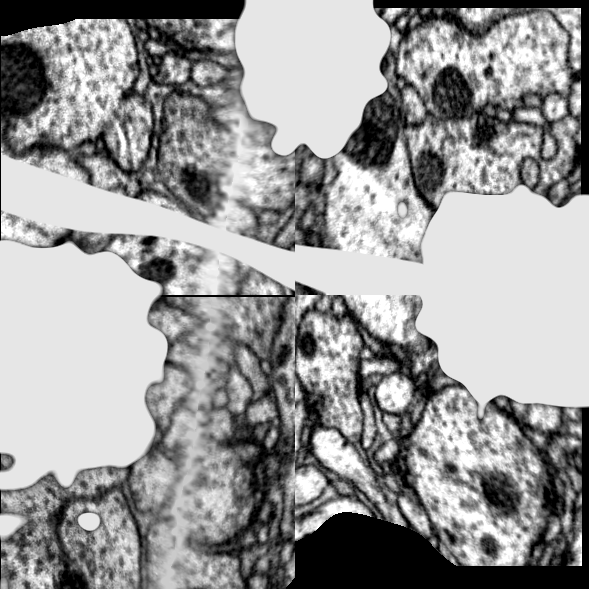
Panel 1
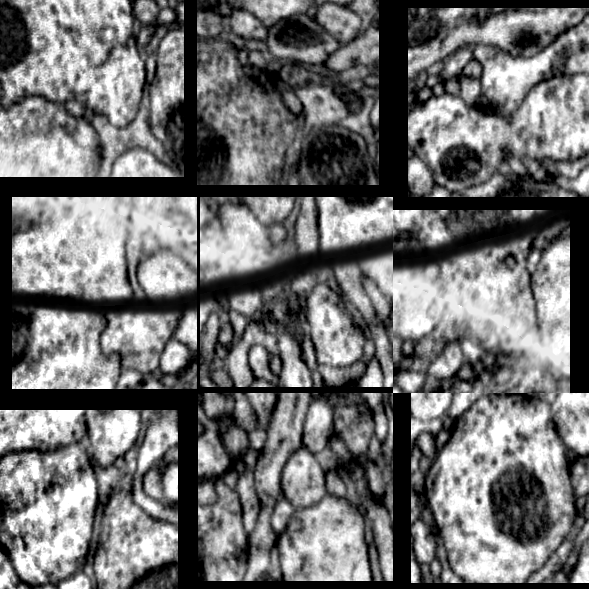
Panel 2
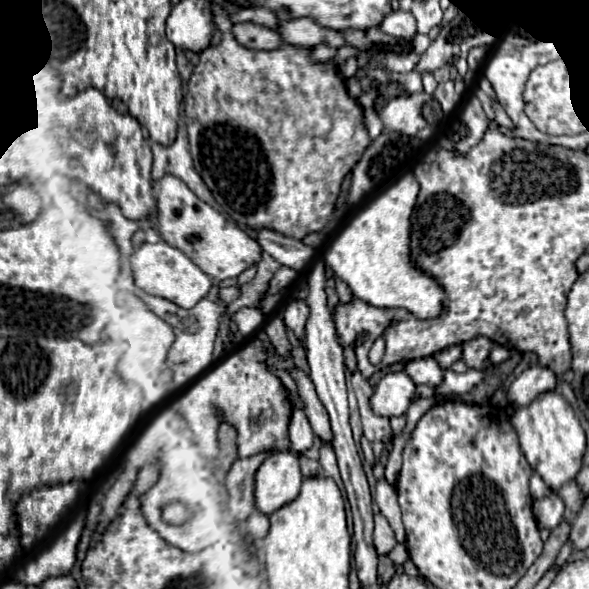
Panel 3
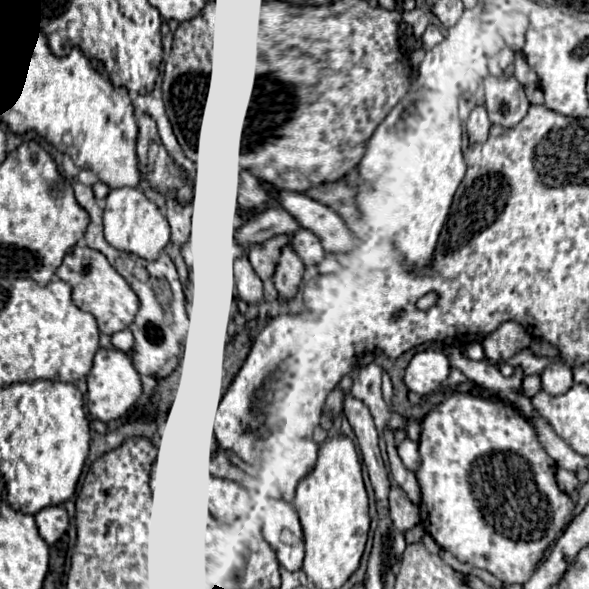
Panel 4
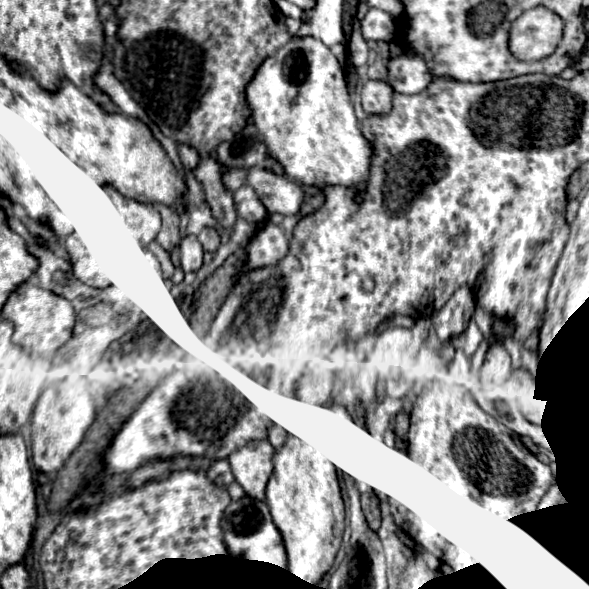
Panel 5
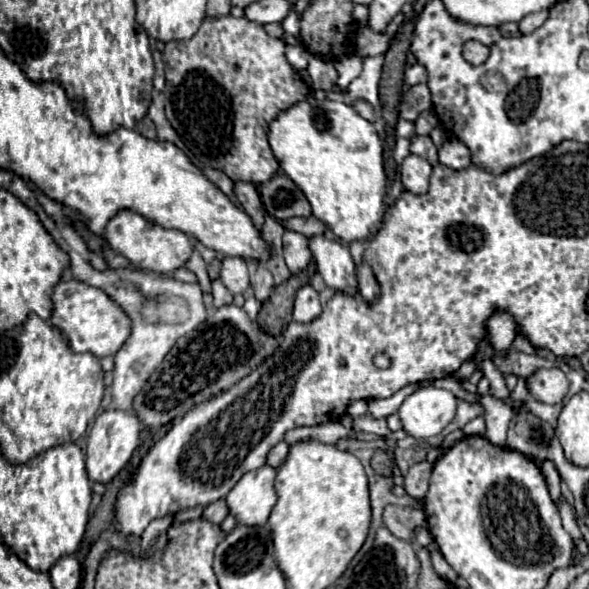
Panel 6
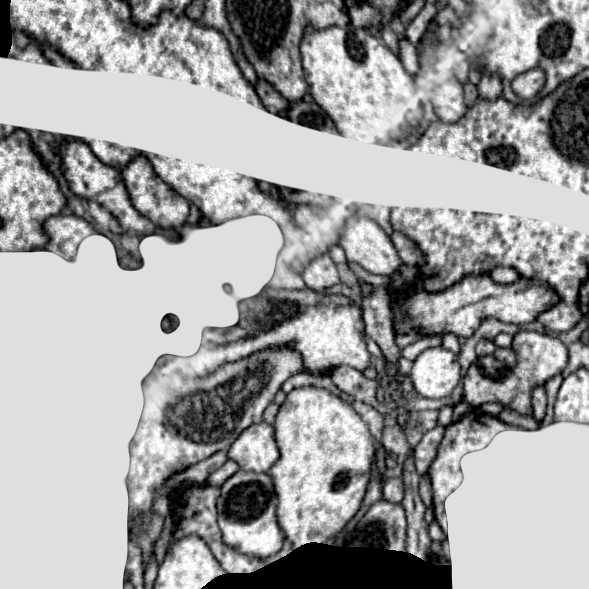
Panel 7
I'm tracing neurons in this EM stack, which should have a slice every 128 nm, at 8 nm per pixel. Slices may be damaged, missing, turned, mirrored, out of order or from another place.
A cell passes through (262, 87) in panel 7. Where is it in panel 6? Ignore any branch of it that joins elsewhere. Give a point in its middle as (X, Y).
(246, 192)

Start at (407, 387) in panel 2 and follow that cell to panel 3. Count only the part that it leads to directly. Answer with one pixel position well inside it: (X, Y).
(424, 371)

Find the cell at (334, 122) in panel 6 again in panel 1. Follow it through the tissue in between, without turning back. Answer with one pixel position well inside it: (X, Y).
(400, 248)

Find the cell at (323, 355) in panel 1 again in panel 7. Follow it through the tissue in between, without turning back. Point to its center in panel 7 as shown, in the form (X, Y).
(323, 275)

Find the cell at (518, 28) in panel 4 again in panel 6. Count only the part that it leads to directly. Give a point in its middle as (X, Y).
(416, 74)

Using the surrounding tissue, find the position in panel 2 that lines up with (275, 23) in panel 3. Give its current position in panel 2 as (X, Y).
(224, 5)

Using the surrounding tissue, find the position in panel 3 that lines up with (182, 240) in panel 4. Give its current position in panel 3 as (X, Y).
(224, 291)

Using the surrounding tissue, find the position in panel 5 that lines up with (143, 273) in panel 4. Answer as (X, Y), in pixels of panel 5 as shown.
(103, 302)

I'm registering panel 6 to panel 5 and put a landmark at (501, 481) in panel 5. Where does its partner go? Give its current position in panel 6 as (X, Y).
(520, 547)

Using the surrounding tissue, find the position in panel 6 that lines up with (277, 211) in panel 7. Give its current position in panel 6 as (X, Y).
(273, 226)

